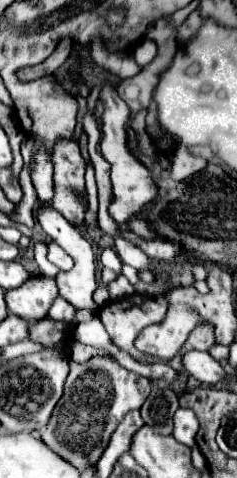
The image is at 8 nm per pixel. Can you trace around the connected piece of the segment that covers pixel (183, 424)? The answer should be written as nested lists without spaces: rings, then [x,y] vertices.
[[[177,409],[173,421],[175,421],[173,437],[187,447],[195,447],[195,435],[199,429],[195,413],[191,409]]]

